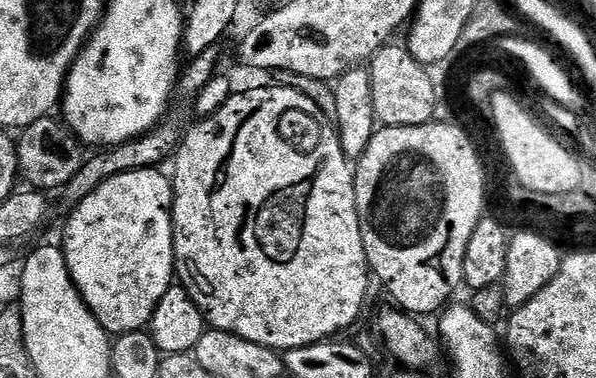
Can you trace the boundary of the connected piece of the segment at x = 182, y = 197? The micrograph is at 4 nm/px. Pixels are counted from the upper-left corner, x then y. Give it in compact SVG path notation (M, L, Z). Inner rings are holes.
M265 85L262 89L245 89L242 93L230 92L214 113L202 116L198 125L190 124L184 130L181 145L172 158L173 173L173 264L176 280L191 295L191 299L205 316L212 328L239 335L251 343L259 343L268 349L284 351L308 345L328 342L336 333L344 331L357 321L365 296L369 293L371 270L367 263L367 251L363 247L363 235L359 227L359 211L355 199L355 169L351 158L343 151L336 135L322 135L315 151L300 153L279 137L278 121L287 111L301 109L316 114L317 105L301 89L289 85Z

